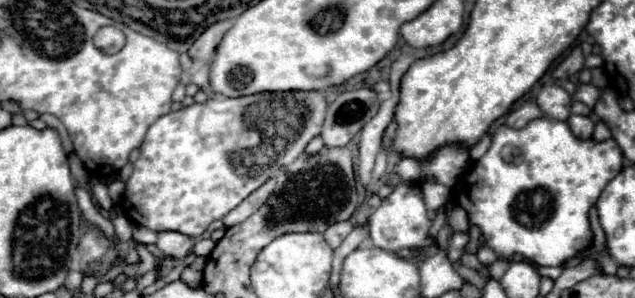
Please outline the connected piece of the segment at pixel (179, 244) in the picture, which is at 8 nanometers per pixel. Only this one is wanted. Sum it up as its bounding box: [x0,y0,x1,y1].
[156,231,194,259]

